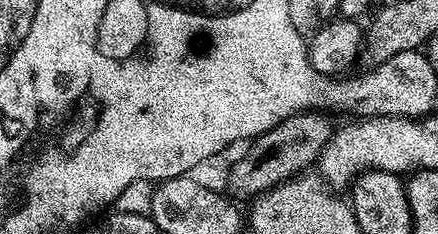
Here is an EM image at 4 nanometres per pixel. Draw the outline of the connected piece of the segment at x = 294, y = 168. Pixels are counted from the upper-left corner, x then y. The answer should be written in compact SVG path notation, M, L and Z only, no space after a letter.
M301 112L275 126L270 132L258 136L248 145L249 153L241 156L229 168L228 191L234 197L249 196L256 198L264 192L270 192L276 184L281 184L290 177L304 173L308 164L316 165L321 158L321 152L333 137L335 131L334 117L318 112Z

